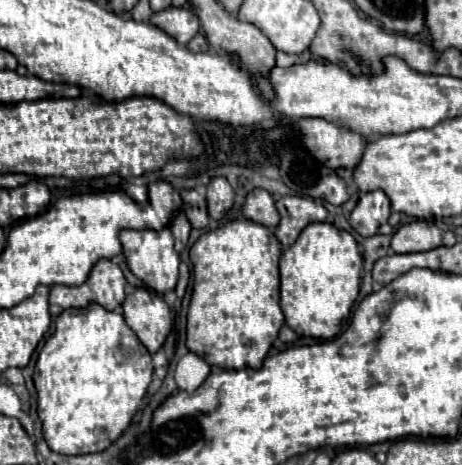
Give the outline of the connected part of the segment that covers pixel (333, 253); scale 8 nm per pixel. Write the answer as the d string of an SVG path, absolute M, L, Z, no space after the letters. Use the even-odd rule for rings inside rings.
M313 222L279 258L281 272L281 310L285 324L299 336L329 340L337 334L343 318L349 318L351 306L359 294L359 274L363 258L355 238L337 230L331 222Z

